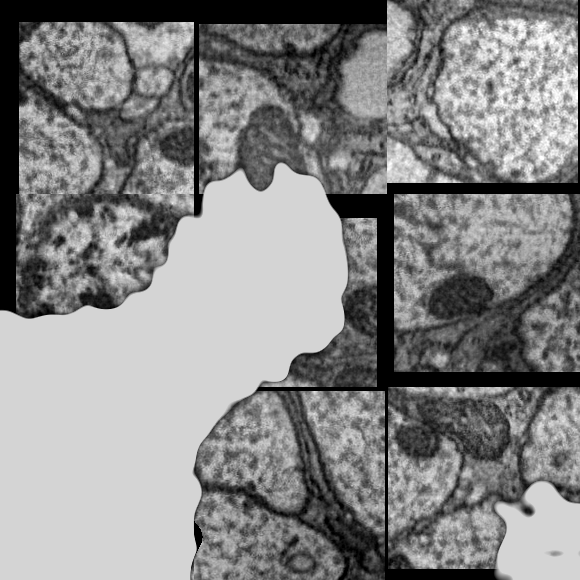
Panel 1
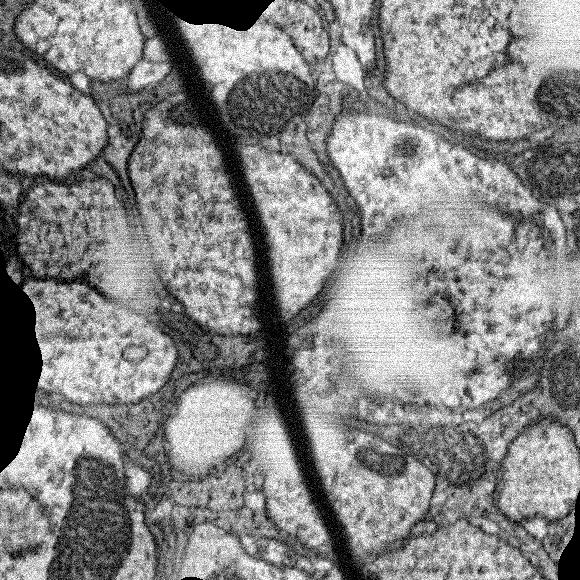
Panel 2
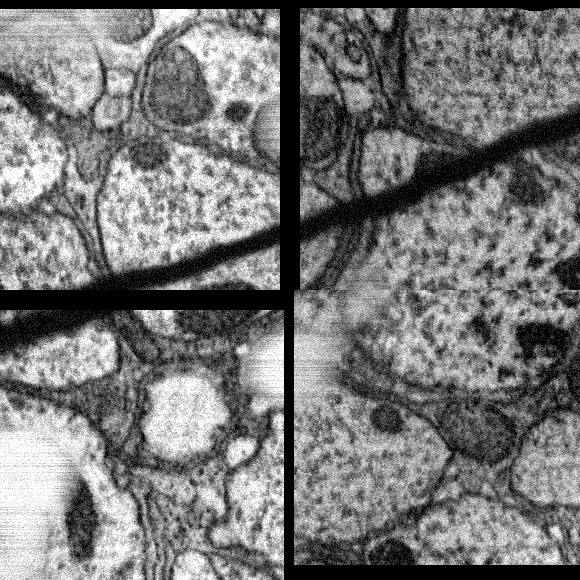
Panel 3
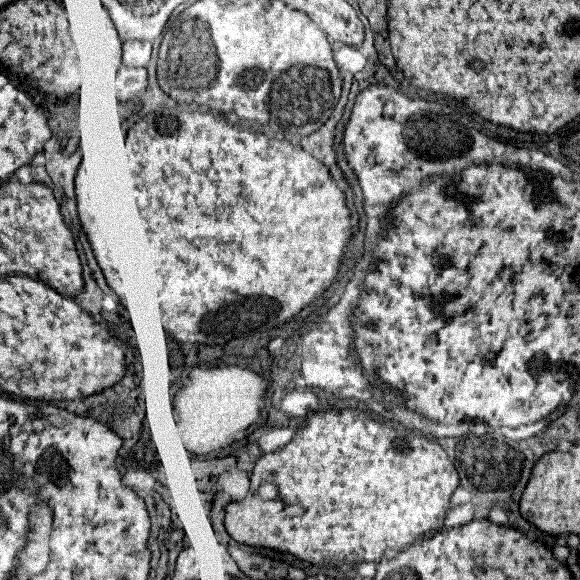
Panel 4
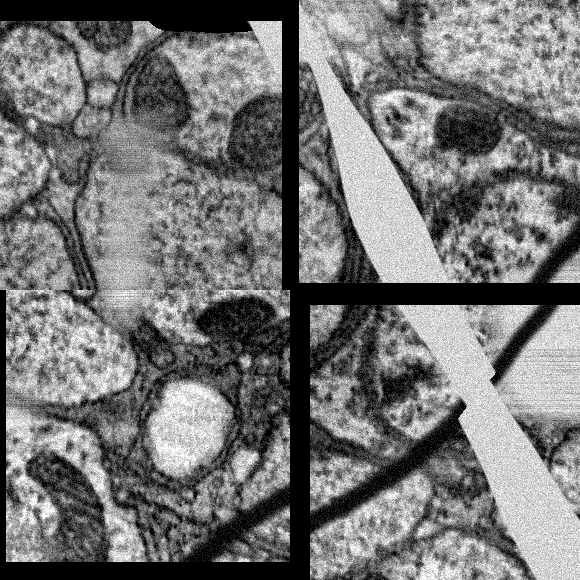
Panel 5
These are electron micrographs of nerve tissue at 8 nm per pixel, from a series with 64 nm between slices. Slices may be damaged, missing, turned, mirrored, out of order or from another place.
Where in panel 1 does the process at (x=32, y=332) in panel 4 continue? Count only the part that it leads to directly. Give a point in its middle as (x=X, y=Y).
(x=231, y=546)

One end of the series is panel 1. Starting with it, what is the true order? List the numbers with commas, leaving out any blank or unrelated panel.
1, 2, 5, 3, 4

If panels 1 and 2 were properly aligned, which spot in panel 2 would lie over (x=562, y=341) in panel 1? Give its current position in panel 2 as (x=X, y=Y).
(x=330, y=368)

